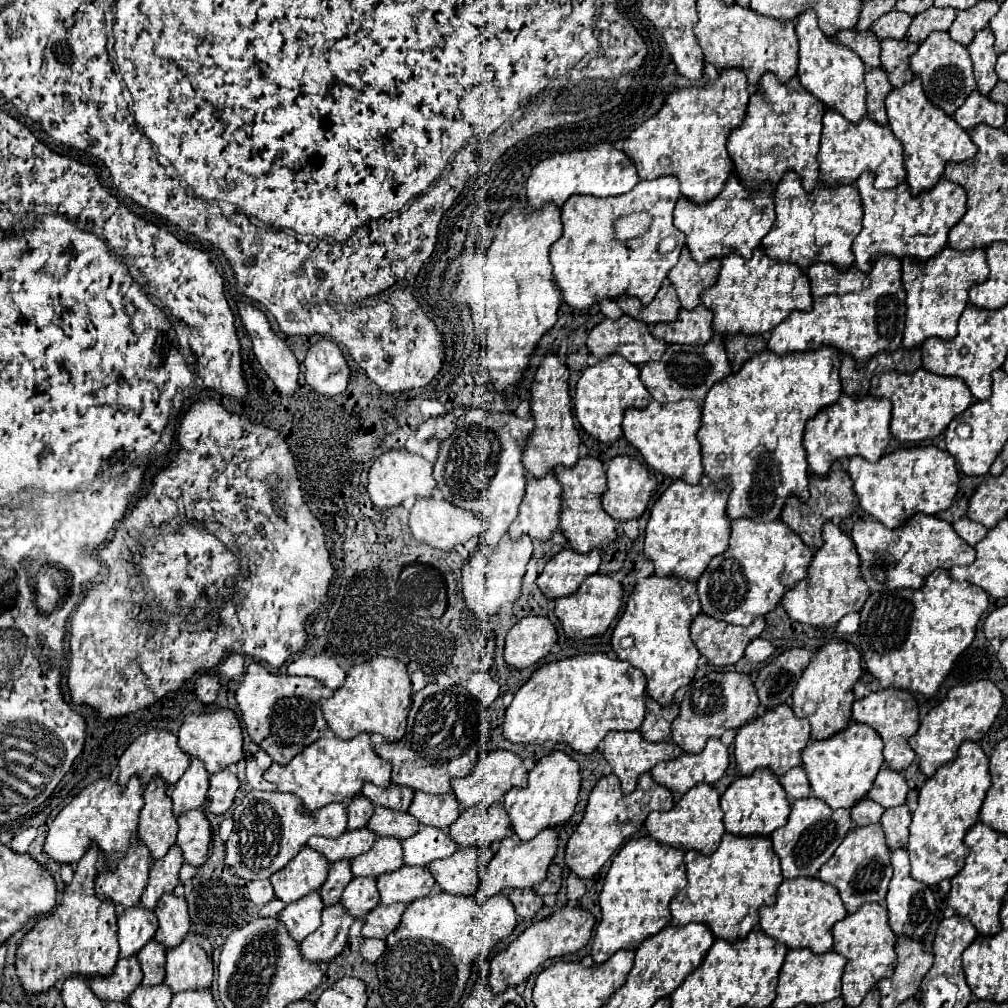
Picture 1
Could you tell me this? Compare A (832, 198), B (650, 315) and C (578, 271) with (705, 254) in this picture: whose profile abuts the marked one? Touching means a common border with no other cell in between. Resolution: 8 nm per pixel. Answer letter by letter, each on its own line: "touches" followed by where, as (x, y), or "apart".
A: touches (774, 219)
B: apart
C: touches (673, 224)

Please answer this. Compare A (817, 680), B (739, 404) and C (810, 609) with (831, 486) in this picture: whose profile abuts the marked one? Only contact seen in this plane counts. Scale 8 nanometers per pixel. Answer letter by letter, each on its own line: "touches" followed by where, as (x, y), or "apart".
A: apart
B: touches (797, 496)
C: touches (822, 531)

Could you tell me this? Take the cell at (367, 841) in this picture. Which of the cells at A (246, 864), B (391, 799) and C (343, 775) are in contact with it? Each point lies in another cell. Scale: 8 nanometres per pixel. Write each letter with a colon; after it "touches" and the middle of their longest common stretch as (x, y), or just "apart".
A: touches (325, 836)
B: apart
C: apart

